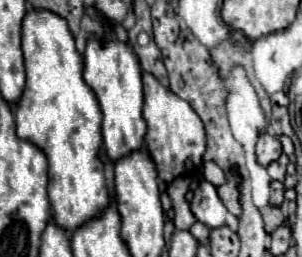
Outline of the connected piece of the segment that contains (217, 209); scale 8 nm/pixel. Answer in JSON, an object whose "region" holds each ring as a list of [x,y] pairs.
{"region":[[[201,181],[189,205],[191,205],[191,213],[195,215],[195,219],[209,225],[211,229],[225,225],[227,209],[219,199],[217,189],[209,181]]]}

